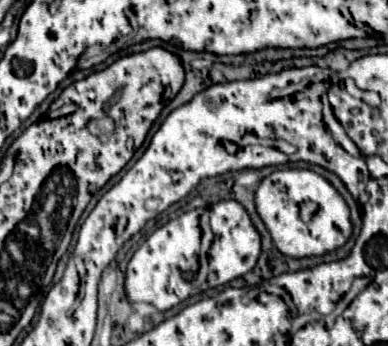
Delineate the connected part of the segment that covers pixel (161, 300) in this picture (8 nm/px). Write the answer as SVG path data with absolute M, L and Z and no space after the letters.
M201 209L184 212L178 220L170 220L166 226L156 230L132 256L128 264L126 296L130 302L148 302L160 312L170 310L188 296L192 296L192 286L182 280L182 272L198 270L198 250L200 250Z

